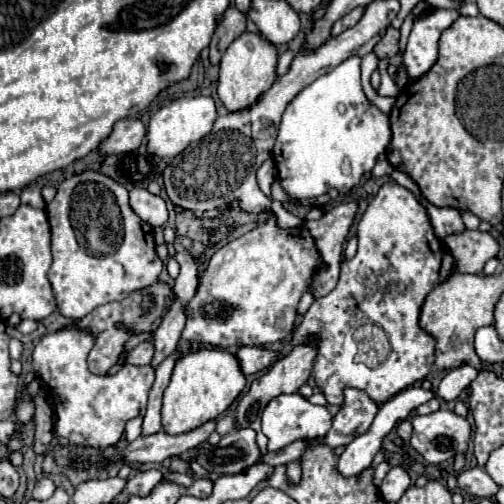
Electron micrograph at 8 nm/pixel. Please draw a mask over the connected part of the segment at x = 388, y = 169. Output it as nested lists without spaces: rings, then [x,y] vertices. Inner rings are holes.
[[[380,155],[378,161],[376,161],[376,167],[372,169],[372,175],[374,175],[374,177],[382,177],[382,175],[390,175],[392,171],[394,171],[394,169],[392,169],[392,165],[388,163],[386,155]]]

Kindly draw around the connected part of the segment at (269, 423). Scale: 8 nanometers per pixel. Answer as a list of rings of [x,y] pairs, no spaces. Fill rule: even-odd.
[[[298,393],[274,397],[262,413],[262,433],[268,437],[268,451],[280,451],[282,447],[304,437],[326,435],[330,427],[332,427],[332,415],[328,413],[328,409],[312,405]]]

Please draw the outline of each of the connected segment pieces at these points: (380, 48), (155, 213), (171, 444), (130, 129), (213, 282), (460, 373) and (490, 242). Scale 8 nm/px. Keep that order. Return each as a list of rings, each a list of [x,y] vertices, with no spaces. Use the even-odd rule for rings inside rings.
[[[388,27],[386,35],[382,37],[382,43],[378,43],[378,45],[374,47],[374,53],[376,53],[378,57],[394,57],[394,55],[398,55],[398,39],[400,39],[398,29]]]
[[[132,189],[130,205],[140,219],[152,227],[162,227],[168,221],[168,207],[160,195],[152,195],[148,189]]]
[[[208,421],[200,425],[198,429],[192,429],[188,433],[180,435],[168,435],[164,431],[158,431],[156,435],[140,435],[136,441],[132,441],[126,447],[124,457],[130,463],[162,463],[164,459],[176,457],[186,453],[192,447],[198,447],[208,439],[208,435],[214,431],[216,423]]]
[[[122,119],[114,125],[112,135],[98,147],[102,153],[128,153],[136,151],[146,139],[146,123],[140,119]]]
[[[270,217],[210,257],[198,291],[186,305],[188,321],[182,339],[224,349],[282,341],[294,329],[298,301],[318,265],[320,255],[310,231],[304,225],[282,229],[276,217]]]
[[[462,365],[458,369],[452,369],[440,383],[438,387],[438,397],[442,397],[444,401],[454,401],[458,399],[458,395],[476,379],[478,371],[470,365]]]
[[[464,229],[462,233],[452,233],[444,239],[448,251],[454,255],[458,273],[482,273],[488,253],[498,253],[498,243],[490,233]]]

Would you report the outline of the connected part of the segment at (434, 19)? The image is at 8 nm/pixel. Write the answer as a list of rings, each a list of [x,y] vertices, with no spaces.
[[[428,9],[428,15],[422,15],[414,21],[410,31],[408,47],[404,53],[404,67],[412,79],[426,75],[438,59],[438,41],[444,29],[448,29],[460,11],[456,9]]]

